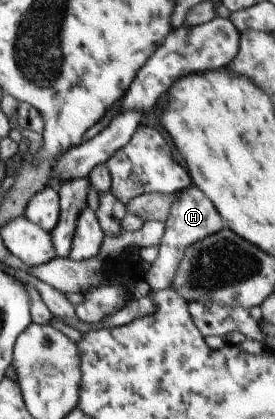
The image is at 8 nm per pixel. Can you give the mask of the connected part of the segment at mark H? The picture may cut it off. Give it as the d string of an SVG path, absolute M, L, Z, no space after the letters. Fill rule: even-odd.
M192 185L180 193L176 197L174 205L171 206L169 218L165 223L165 232L158 248L157 258L145 276L150 288L171 288L175 274L179 270L179 262L183 260L187 247L199 242L199 240L203 240L203 238L207 238L207 236L211 236L211 234L221 232L225 227L222 216L202 190Z

